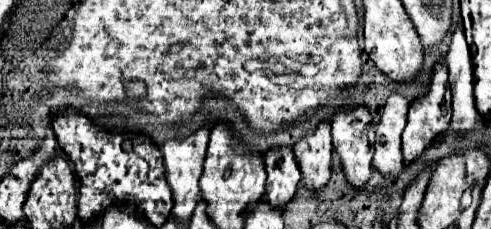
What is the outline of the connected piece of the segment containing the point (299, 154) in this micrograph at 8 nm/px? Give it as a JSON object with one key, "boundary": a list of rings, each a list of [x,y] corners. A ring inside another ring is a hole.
{"boundary":[[[323,120],[315,126],[315,130],[303,138],[299,138],[293,146],[295,160],[303,174],[301,184],[313,192],[329,182],[331,176],[331,122]]]}

